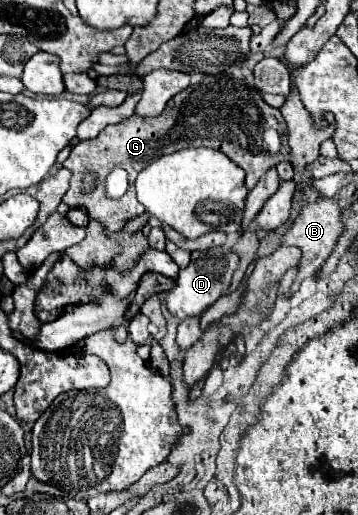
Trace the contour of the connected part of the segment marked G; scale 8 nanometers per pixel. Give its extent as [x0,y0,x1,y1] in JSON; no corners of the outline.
[62,80,290,234]

